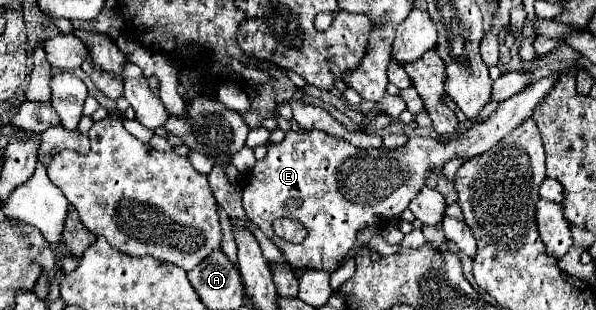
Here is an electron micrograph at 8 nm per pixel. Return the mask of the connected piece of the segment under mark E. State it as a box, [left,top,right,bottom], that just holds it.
[242,73,556,273]

